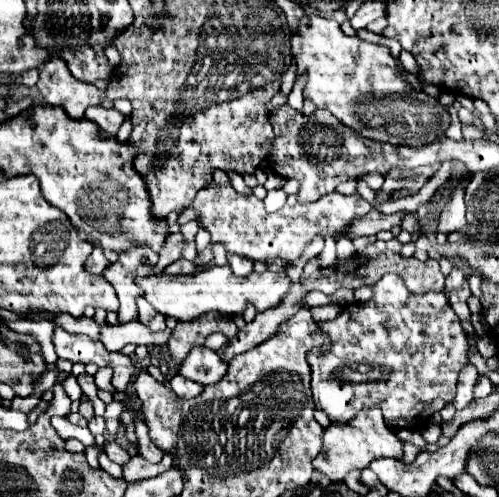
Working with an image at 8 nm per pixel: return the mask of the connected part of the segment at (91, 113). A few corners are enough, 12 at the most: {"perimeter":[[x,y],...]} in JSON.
{"perimeter":[[90,106],[86,118],[100,136],[114,138],[124,122],[118,110]]}

